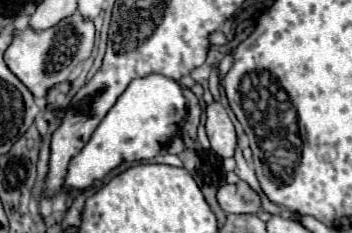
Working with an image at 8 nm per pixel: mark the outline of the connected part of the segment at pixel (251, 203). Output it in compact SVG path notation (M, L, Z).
M243 181L237 185L223 185L217 191L217 201L225 213L257 213L261 199Z

